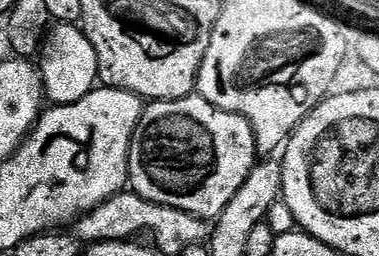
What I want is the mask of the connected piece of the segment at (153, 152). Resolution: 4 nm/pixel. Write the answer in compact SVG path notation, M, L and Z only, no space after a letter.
M200 94L184 96L178 100L154 100L142 111L133 145L129 148L129 184L151 202L187 210L203 220L212 221L239 194L239 186L247 182L247 174L259 163L257 135L246 116L224 112L207 102Z

